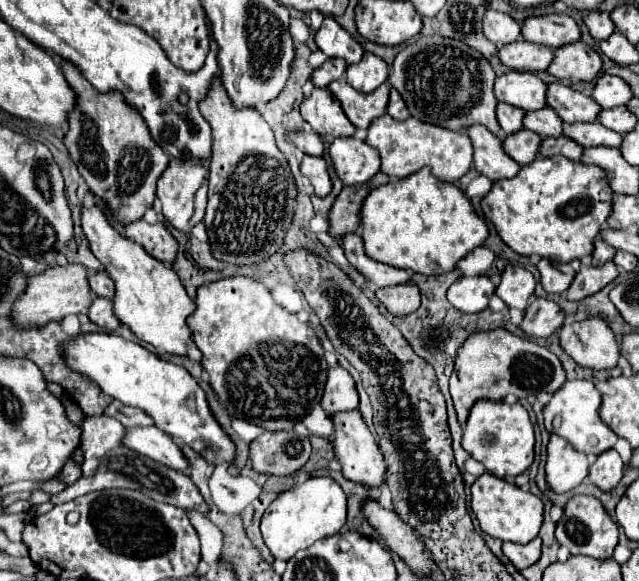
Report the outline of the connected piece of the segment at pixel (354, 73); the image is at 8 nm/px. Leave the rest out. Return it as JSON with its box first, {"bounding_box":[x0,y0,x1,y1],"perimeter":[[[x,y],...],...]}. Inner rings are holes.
{"bounding_box":[346,53,388,93],"perimeter":[[[364,53],[360,63],[348,65],[346,79],[354,89],[362,93],[370,93],[388,81],[388,65],[378,55]]]}

